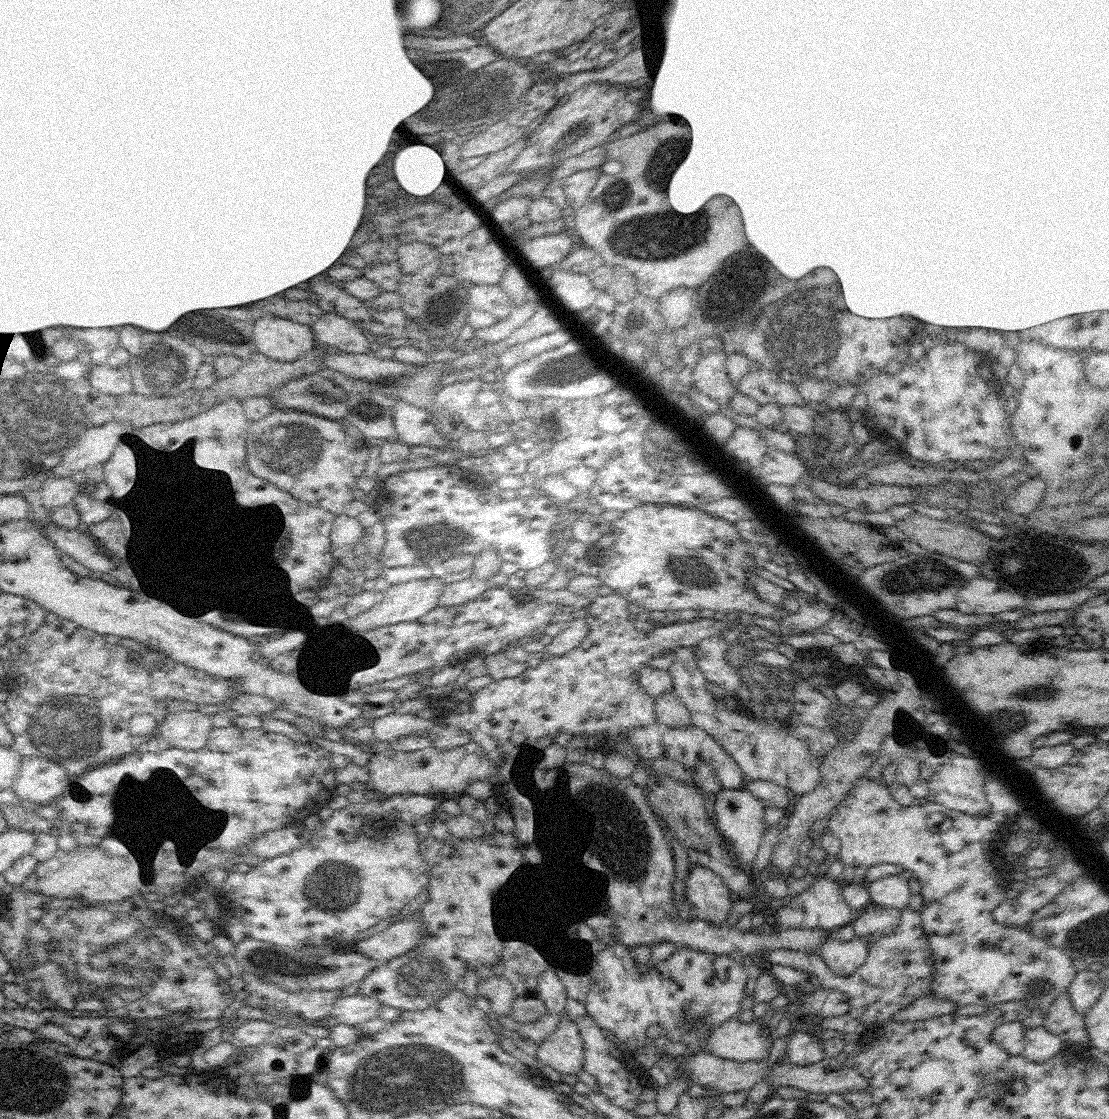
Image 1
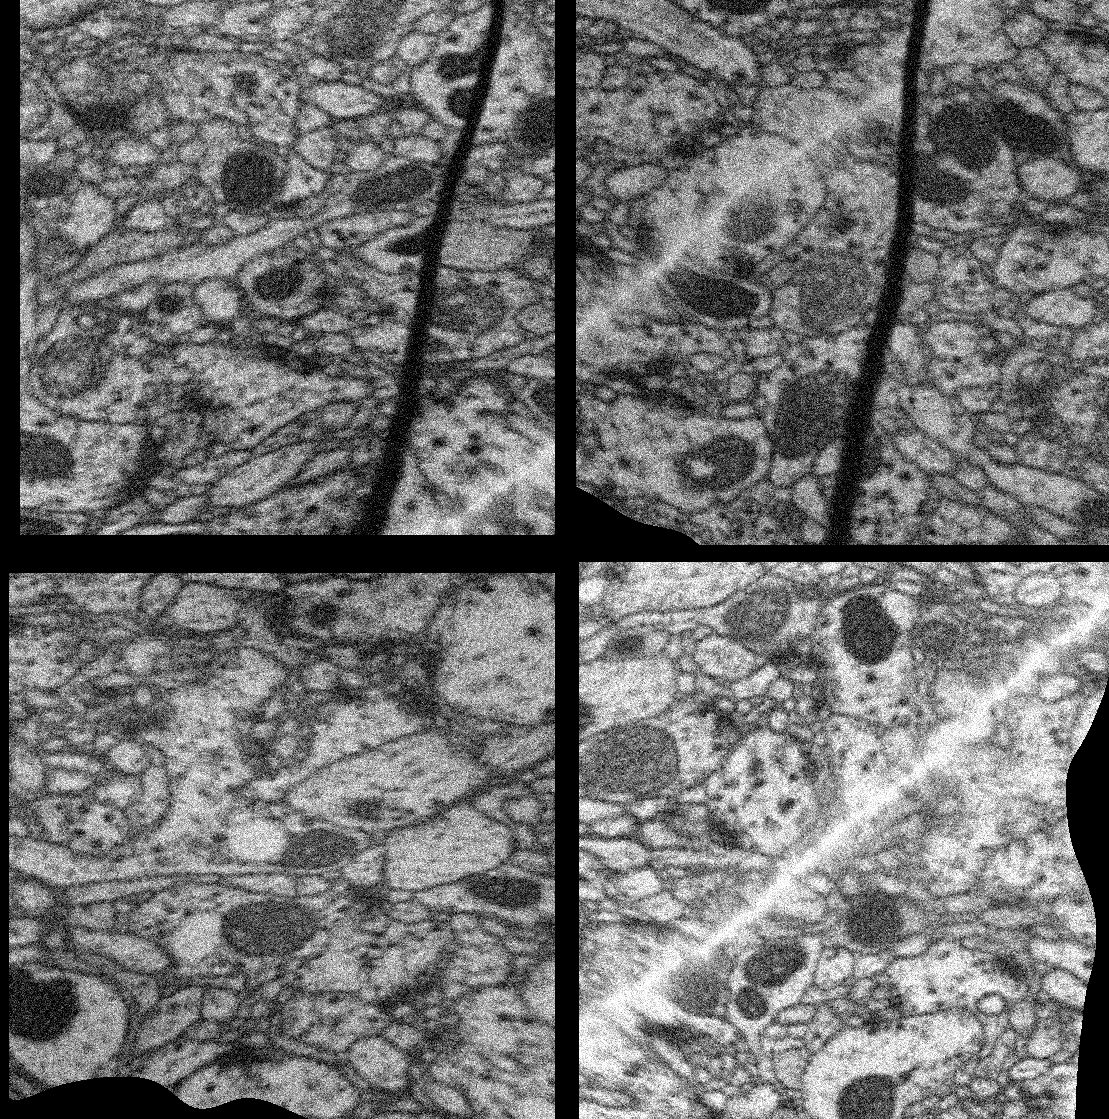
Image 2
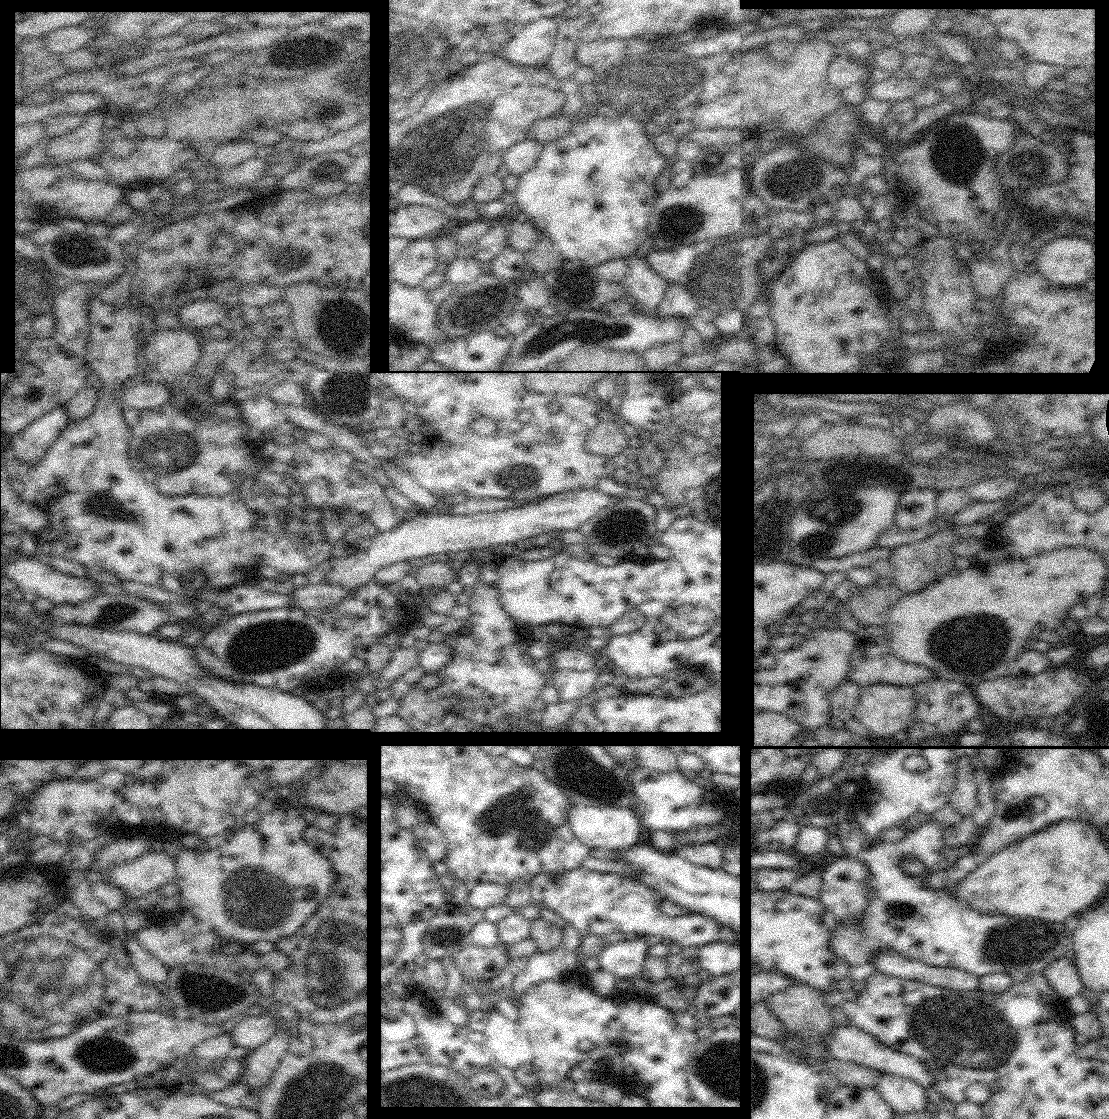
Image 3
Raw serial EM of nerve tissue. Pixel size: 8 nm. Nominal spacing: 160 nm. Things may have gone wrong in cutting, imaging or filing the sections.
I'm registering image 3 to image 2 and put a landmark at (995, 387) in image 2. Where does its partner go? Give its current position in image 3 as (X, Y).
(588, 1048)

